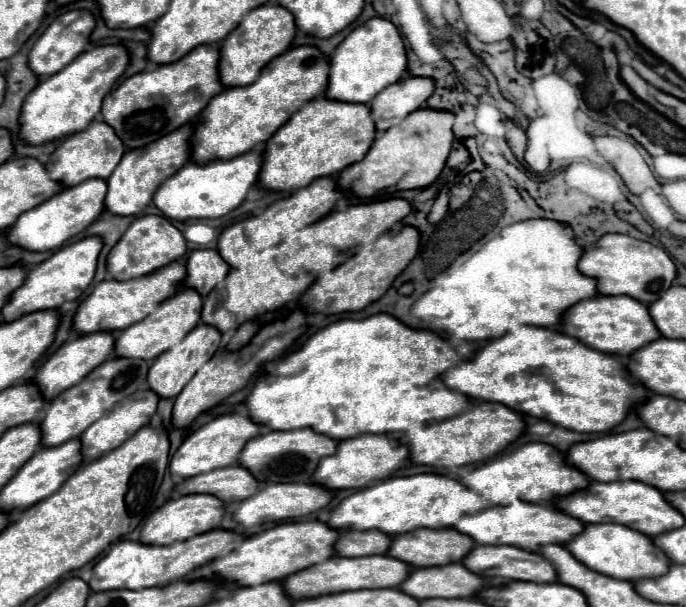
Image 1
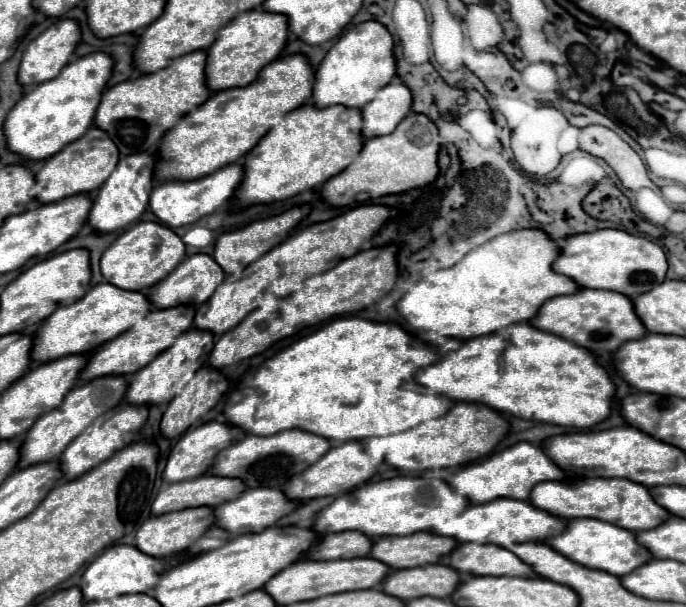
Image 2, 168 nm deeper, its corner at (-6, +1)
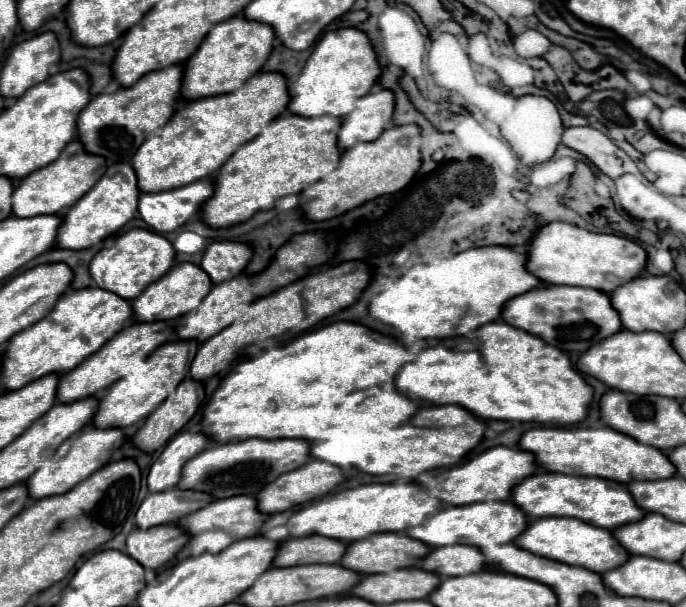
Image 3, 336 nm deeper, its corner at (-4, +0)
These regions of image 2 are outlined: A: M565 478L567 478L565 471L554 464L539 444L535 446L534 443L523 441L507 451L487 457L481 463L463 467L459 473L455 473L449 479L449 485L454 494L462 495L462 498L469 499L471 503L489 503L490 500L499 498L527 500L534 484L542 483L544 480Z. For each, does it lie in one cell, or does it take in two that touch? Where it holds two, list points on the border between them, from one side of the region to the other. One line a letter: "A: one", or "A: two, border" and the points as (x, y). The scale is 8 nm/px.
A: one

